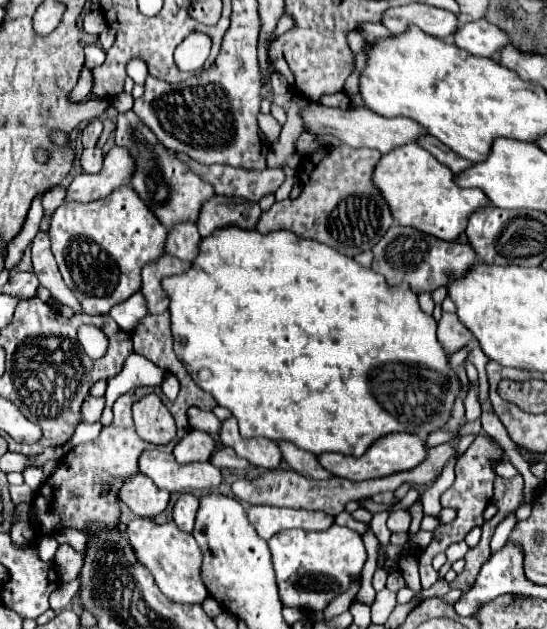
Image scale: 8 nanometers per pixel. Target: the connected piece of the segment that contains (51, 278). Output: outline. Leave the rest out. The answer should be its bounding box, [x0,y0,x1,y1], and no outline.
[32,233,82,315]

